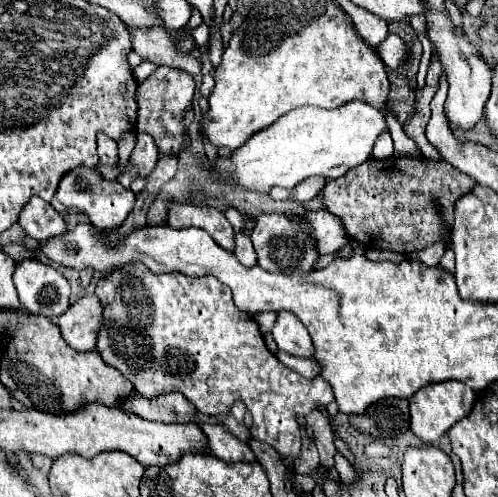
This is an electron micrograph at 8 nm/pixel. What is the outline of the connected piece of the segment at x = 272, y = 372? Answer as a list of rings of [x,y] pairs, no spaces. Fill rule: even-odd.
[[[128,264],[112,274],[106,274],[104,278],[98,280],[96,284],[96,296],[100,298],[100,304],[104,308],[104,314],[102,314],[102,326],[100,326],[100,332],[98,332],[98,342],[96,342],[96,350],[98,354],[102,356],[102,360],[110,366],[114,366],[126,380],[130,380],[136,388],[136,392],[140,392],[142,396],[160,396],[164,392],[180,392],[182,396],[186,396],[188,400],[192,400],[192,404],[196,406],[196,410],[200,410],[202,414],[208,414],[208,416],[226,416],[232,408],[232,404],[236,400],[242,400],[248,408],[248,412],[252,414],[254,418],[254,428],[252,428],[252,438],[258,440],[258,442],[266,442],[270,444],[278,454],[280,454],[280,460],[286,464],[288,468],[288,478],[292,476],[292,466],[294,466],[294,460],[298,458],[300,454],[300,422],[298,418],[306,418],[310,412],[318,410],[320,406],[326,406],[328,402],[334,400],[332,396],[332,388],[324,382],[324,380],[318,380],[318,376],[314,380],[306,380],[302,378],[298,372],[286,368],[268,348],[266,348],[266,342],[258,330],[258,324],[254,322],[254,318],[246,312],[240,312],[232,300],[232,292],[228,286],[224,286],[222,282],[218,282],[214,276],[204,276],[204,278],[190,278],[190,276],[184,276],[184,274],[178,274],[178,272],[172,272],[172,274],[152,274],[144,264]]]

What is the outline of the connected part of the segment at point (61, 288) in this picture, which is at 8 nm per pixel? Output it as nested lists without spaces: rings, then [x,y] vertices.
[[[24,260],[14,272],[14,284],[22,306],[30,314],[60,316],[70,306],[70,284],[52,266],[40,260]]]

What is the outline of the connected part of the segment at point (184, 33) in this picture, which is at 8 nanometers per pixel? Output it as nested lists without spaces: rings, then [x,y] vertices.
[[[180,28],[180,40],[174,40],[176,52],[180,54],[192,54],[196,50],[196,42],[190,28]]]

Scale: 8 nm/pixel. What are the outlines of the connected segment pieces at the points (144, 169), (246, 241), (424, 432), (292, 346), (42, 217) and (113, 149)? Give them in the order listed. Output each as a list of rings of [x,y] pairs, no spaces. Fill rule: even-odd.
[[[146,132],[138,134],[138,144],[130,156],[130,160],[134,162],[134,166],[138,168],[140,176],[148,176],[152,172],[152,168],[156,166],[158,160],[158,152],[156,152],[156,142],[152,140],[152,136],[148,136]]]
[[[236,232],[236,248],[234,248],[234,254],[238,256],[238,260],[244,266],[254,266],[254,264],[257,264],[257,255],[254,252],[254,248],[252,248],[252,240],[244,232]]]
[[[448,380],[448,382],[438,382],[438,384],[428,384],[420,388],[412,398],[410,398],[410,428],[412,432],[424,442],[424,444],[434,444],[438,442],[460,418],[468,416],[468,412],[474,406],[474,390],[468,388],[462,382]]]
[[[278,312],[274,330],[272,330],[274,342],[280,350],[292,354],[292,356],[302,356],[308,358],[312,356],[312,340],[308,336],[308,330],[292,312]]]
[[[38,196],[30,198],[30,202],[22,208],[18,222],[28,236],[40,242],[66,232],[66,224],[62,216],[48,202],[44,202]]]
[[[100,132],[100,136],[98,136],[98,156],[100,156],[100,164],[104,164],[104,166],[114,166],[116,164],[116,160],[118,160],[118,144],[112,140],[112,138],[108,138],[108,136],[104,136],[102,132]]]

